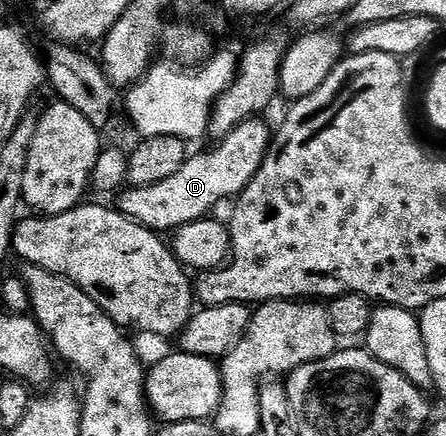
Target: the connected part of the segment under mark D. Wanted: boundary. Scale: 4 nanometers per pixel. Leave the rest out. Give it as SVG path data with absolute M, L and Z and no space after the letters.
M254 118L235 126L231 134L220 137L214 143L217 145L210 152L190 155L183 166L171 174L171 178L155 182L155 186L126 187L116 197L117 211L158 234L172 234L191 222L206 219L212 213L209 212L212 208L219 207L224 200L232 201L240 196L251 178L259 174L259 166L263 166L274 138L271 128L269 132L263 121Z

